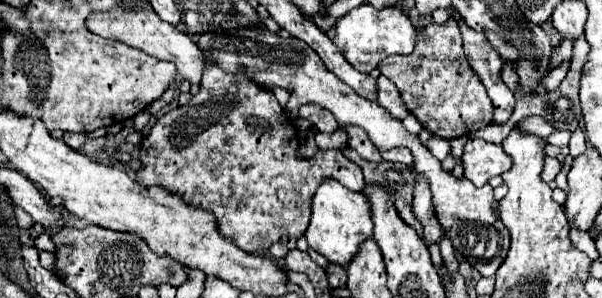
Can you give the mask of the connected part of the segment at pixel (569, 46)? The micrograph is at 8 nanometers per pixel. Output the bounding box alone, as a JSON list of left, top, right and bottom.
[553,40,573,66]

